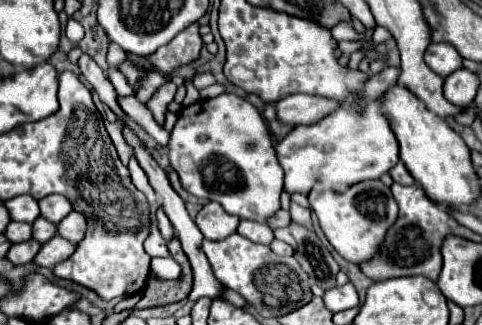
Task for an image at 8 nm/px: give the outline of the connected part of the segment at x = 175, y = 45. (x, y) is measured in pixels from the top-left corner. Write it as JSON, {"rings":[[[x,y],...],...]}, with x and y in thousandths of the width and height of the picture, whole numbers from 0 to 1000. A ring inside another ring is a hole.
{"rings":[[[398,71],[390,89],[369,102],[349,138],[336,138],[324,163],[315,163],[307,175],[307,188],[315,188],[315,200],[328,218],[349,231],[361,206],[402,188],[411,175],[419,138],[423,132],[411,102],[411,71]]]}

